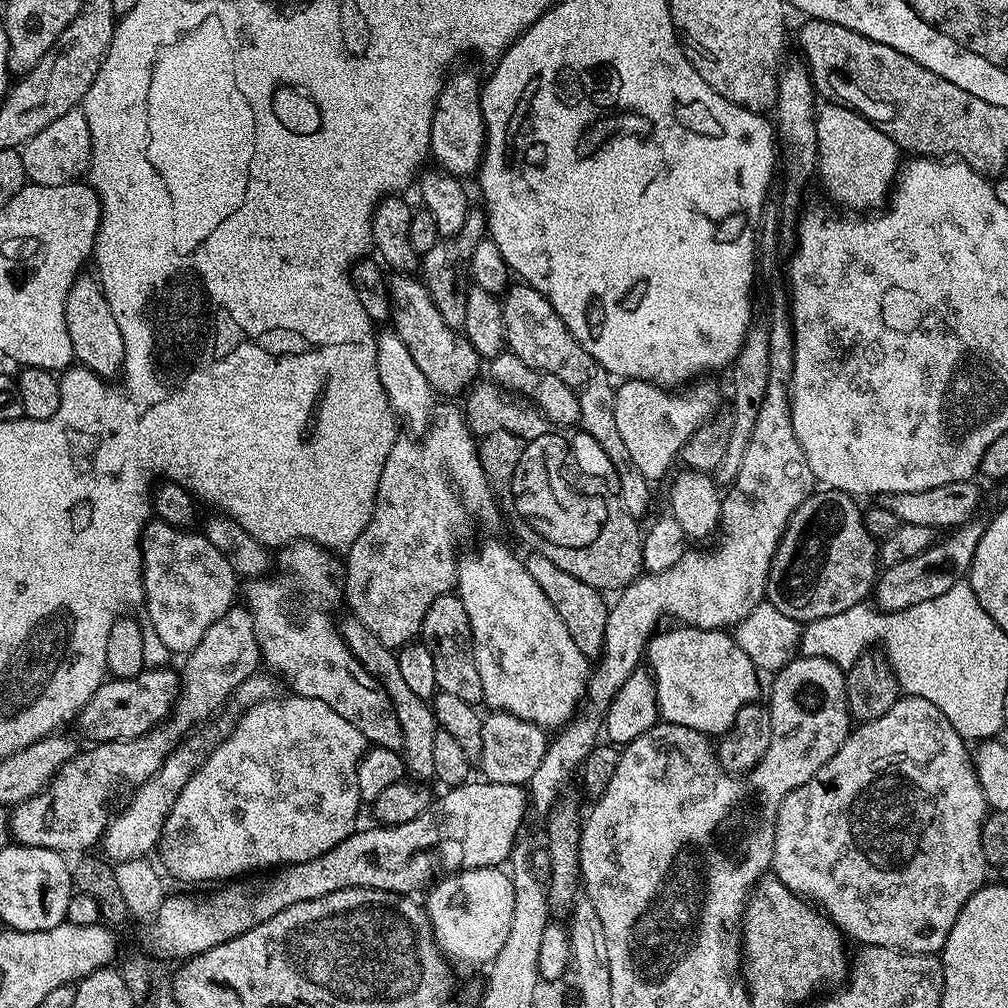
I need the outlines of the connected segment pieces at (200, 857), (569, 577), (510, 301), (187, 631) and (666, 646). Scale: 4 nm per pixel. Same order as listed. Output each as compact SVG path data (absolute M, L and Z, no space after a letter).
M288 694L285 700L281 698L273 698L270 700L263 700L261 704L253 704L240 716L240 721L232 728L232 733L217 746L216 749L209 751L204 757L204 761L196 767L196 773L189 778L186 782L186 786L182 786L182 790L178 794L178 798L174 802L174 806L170 810L170 814L166 818L166 822L162 826L162 834L160 835L160 842L158 845L158 853L160 852L160 860L164 863L163 871L173 876L176 880L185 880L188 884L200 884L203 880L224 880L220 882L228 882L231 876L240 876L243 872L252 872L255 868L272 868L277 866L287 866L289 864L297 864L298 862L306 862L310 858L318 858L318 854L326 854L326 850L330 850L334 846L338 846L338 842L342 842L348 837L351 832L357 831L358 823L356 819L360 816L360 807L362 807L362 801L358 794L358 766L360 765L360 759L363 758L366 749L369 747L370 741L362 734L362 730L358 730L358 726L353 726L350 722L346 722L346 718L342 718L342 714L338 714L334 710L330 710L330 706L326 706L326 702L318 702L314 698L306 698L305 696L297 696L295 694Z
M532 554L532 557L527 557L526 563L530 570L530 578L534 578L534 582L538 582L542 589L542 594L550 598L550 606L554 606L562 622L566 622L566 630L570 630L570 638L574 638L578 650L582 650L582 654L590 662L599 660L600 655L604 653L606 622L610 607L605 593L594 586L586 586L586 582L578 582L574 574L566 574L566 570L554 566L554 562L550 562L550 558L545 556Z
M512 282L507 285L502 296L502 318L506 326L504 339L507 351L513 352L526 366L534 366L534 370L542 370L546 374L554 374L554 378L562 378L570 390L574 390L574 398L578 398L580 411L579 427L604 451L604 456L616 467L616 476L620 479L618 495L624 508L631 516L643 518L652 504L650 481L639 472L630 458L630 450L622 442L622 434L614 422L614 398L616 388L613 377L608 371L566 330L566 322L558 318L554 306L546 302L546 298L531 286L523 282Z
M156 518L144 525L144 603L150 631L162 638L170 654L194 651L202 634L231 610L238 600L236 571L210 546L208 539L196 530L175 528Z
M687 626L669 628L672 629L665 636L653 636L646 649L646 664L656 681L661 717L667 723L690 726L690 730L705 734L727 733L735 725L740 707L751 701L752 692L760 688L759 678L752 676L753 664L719 631Z

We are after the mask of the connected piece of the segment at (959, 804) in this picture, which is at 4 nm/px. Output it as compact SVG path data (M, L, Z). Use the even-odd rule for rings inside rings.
M901 695L900 699L882 714L882 718L865 720L857 723L851 729L846 742L810 778L810 782L802 782L794 790L786 794L782 806L776 815L776 833L774 834L774 854L772 855L771 871L777 880L783 882L792 892L814 902L815 907L823 912L845 937L857 940L860 946L875 946L877 948L895 948L898 952L922 952L939 954L944 951L944 943L968 899L983 888L989 879L990 866L982 854L982 826L984 819L990 814L982 786L976 777L976 766L973 753L968 752L969 745L946 722L946 714L934 706L934 702L926 702L926 698Z

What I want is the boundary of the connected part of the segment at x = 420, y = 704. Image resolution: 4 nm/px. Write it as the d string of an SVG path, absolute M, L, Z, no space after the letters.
M347 619L339 621L338 631L340 637L343 638L344 644L351 650L358 663L388 693L392 709L398 718L398 726L402 726L402 755L405 769L410 773L413 781L431 781L434 777L434 734L438 731L431 703L427 699L414 694L414 691L410 690L409 685L405 683L404 675L401 675L401 667L398 666L399 658L397 653L393 649L387 648L361 620Z

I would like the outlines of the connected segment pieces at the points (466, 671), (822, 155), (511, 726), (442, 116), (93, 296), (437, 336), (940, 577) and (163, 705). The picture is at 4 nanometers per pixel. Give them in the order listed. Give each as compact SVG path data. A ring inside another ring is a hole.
M445 594L430 604L424 625L420 628L419 639L434 658L437 689L446 694L455 694L456 697L462 698L462 702L483 705L482 678L478 678L478 666L474 662L472 649L472 627L466 614L466 606L462 606L459 595Z
M839 102L831 103L821 103L816 113L818 184L820 180L825 194L834 203L841 204L844 207L841 209L879 209L893 191L902 167L902 149L853 108Z
M489 711L483 717L482 754L478 768L484 771L483 779L490 784L505 786L524 786L534 778L542 758L548 749L549 733L534 722L514 718L514 714ZM488 715L488 716L487 716Z
M455 72L445 79L436 99L428 146L431 159L436 159L443 171L457 178L468 178L471 172L473 175L479 169L484 156L485 130L480 105L482 80L472 72Z
M86 272L77 276L74 285L70 288L70 293L66 296L66 328L70 336L73 357L85 368L98 374L100 377L112 380L120 371L123 371L127 361L128 340L124 337L118 327L118 322L114 319L112 305L106 299L103 288L99 281Z
M392 274L387 277L388 298L392 301L391 327L406 342L414 366L426 374L435 393L465 393L482 372L482 358L465 338L463 331L450 327L442 318L438 306L429 296L427 287L412 274Z
M983 519L968 520L959 528L949 531L941 544L940 541L933 543L922 554L914 554L914 558L906 558L906 562L898 562L898 566L884 568L874 589L875 607L882 612L901 612L910 606L918 606L918 602L930 602L930 598L938 598L938 594L946 594L950 586L961 583L968 575L984 526Z
M168 666L145 667L134 678L105 679L94 690L90 702L86 702L86 706L80 710L78 725L80 724L81 734L92 744L105 744L134 740L163 724L172 715L180 693L179 675L170 669Z

